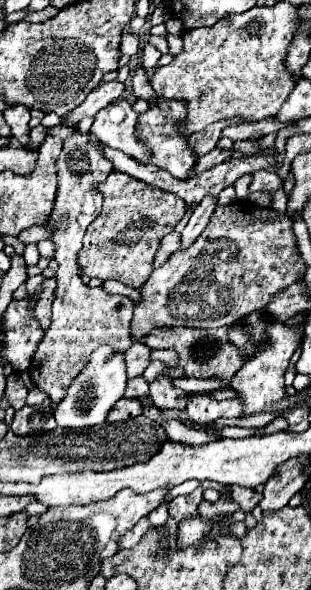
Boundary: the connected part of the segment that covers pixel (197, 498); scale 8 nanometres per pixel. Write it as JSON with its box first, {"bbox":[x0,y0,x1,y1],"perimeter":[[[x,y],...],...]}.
{"bbox":[169,487,203,521],"perimeter":[[[197,487],[193,493],[189,495],[179,495],[175,497],[171,503],[169,503],[169,515],[173,515],[177,521],[185,519],[185,517],[191,517],[191,515],[199,515],[197,507],[199,503],[203,501],[203,489]]]}

